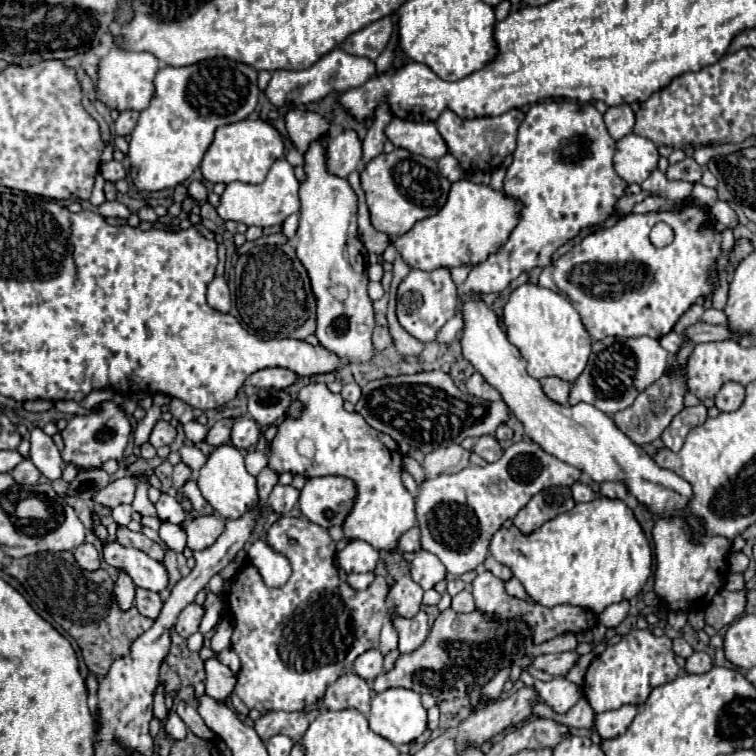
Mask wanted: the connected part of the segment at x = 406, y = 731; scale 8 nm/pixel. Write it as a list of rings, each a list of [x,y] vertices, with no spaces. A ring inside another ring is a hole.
[[[386,689],[382,693],[376,693],[372,697],[372,711],[368,715],[370,729],[378,733],[380,737],[388,739],[392,745],[408,745],[414,739],[418,739],[428,727],[426,727],[426,709],[422,707],[420,695],[412,689]]]

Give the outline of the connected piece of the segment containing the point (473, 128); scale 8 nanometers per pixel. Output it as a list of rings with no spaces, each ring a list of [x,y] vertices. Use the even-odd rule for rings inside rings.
[[[512,109],[500,117],[482,117],[482,119],[460,119],[458,115],[454,115],[452,111],[444,111],[438,121],[436,127],[442,135],[442,139],[448,145],[448,151],[460,161],[460,167],[464,171],[474,171],[474,169],[494,169],[498,165],[502,165],[502,161],[514,153],[516,149],[516,135],[518,135],[518,127],[524,121],[524,113],[520,109]]]

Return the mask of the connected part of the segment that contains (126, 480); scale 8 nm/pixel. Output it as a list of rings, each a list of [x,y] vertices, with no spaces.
[[[122,477],[122,479],[112,481],[110,485],[106,485],[104,489],[100,489],[94,495],[94,503],[102,505],[102,507],[108,507],[108,509],[118,507],[120,503],[132,503],[134,489],[136,489],[136,483],[140,479],[142,477]]]

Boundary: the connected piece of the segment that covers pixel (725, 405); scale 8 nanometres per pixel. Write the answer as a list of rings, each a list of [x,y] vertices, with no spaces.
[[[726,383],[718,395],[714,397],[718,411],[722,413],[730,413],[736,411],[742,403],[744,403],[744,387],[738,383]]]

